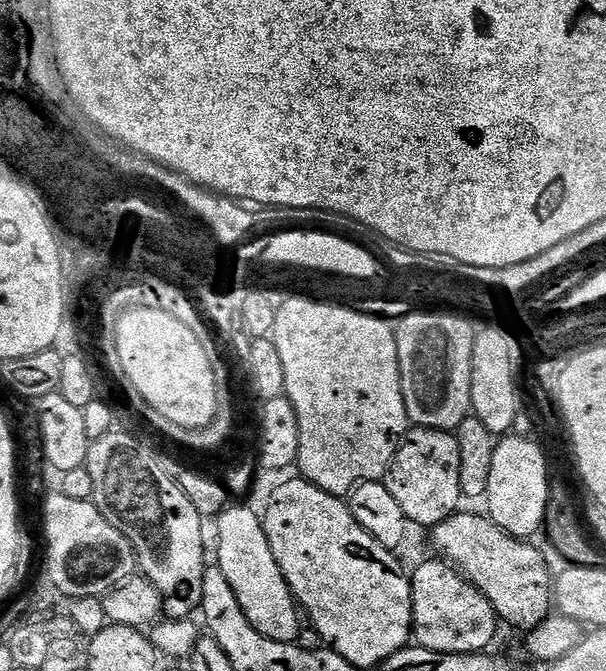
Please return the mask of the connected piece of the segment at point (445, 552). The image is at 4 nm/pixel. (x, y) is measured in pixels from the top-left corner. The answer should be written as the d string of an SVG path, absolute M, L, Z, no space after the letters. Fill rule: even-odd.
M457 511L456 515L446 518L431 529L432 544L441 552L437 553L447 563L464 573L464 577L487 598L503 623L505 620L510 627L524 628L523 630L536 628L554 612L554 572L548 569L543 554L527 539L517 538L499 528L495 522L488 519L487 515L475 516L472 512L464 511Z

